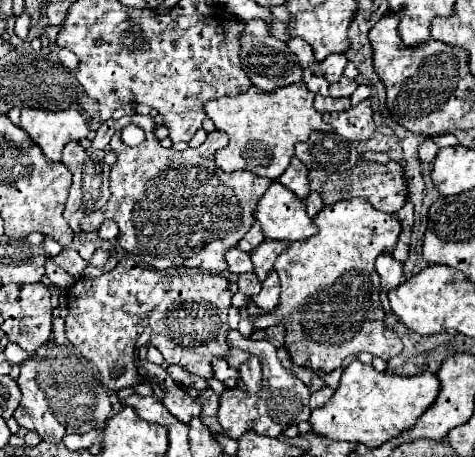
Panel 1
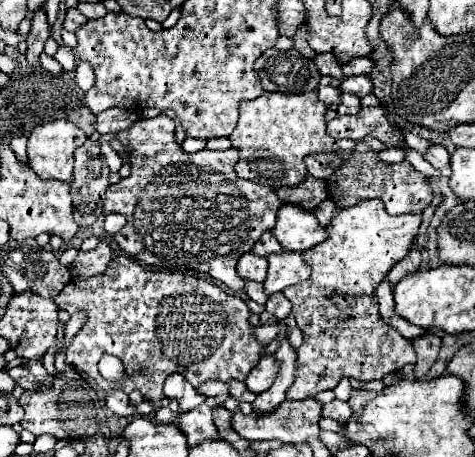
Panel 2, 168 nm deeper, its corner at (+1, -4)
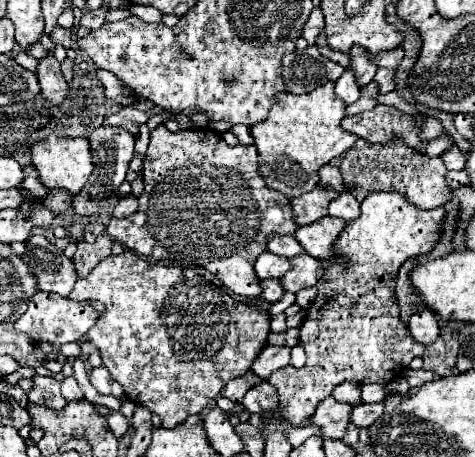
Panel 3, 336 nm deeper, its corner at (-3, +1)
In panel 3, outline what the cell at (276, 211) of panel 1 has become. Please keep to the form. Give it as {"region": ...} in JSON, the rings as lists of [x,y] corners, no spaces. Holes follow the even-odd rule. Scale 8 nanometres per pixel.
{"region":[[[325,216],[309,226],[301,226],[295,232],[295,238],[301,242],[305,252],[317,260],[325,262],[345,262],[341,256],[337,256],[333,244],[339,238],[339,232],[345,228],[345,220]]]}

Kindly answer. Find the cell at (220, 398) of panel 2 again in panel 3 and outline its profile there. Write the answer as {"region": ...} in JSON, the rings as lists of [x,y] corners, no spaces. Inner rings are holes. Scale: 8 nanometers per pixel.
{"region":[[[247,372],[247,376],[241,376],[241,378],[235,378],[235,380],[229,380],[223,388],[223,396],[233,400],[233,402],[241,402],[245,392],[249,388],[253,388],[255,384],[259,384],[259,378],[253,374],[253,372]]]}

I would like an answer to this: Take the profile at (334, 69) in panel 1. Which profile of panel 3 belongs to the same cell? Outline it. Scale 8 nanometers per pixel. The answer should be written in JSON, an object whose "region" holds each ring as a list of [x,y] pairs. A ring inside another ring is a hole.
{"region":[[[395,48],[395,50],[387,50],[387,52],[379,52],[375,56],[371,56],[371,60],[377,64],[377,66],[385,66],[385,68],[397,68],[403,60],[405,52],[401,48]]]}

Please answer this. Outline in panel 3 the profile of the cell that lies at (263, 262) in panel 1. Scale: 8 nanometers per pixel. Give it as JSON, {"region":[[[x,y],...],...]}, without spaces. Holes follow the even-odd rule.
{"region":[[[299,254],[291,262],[293,262],[293,268],[281,278],[281,284],[285,286],[285,290],[299,292],[303,288],[315,286],[323,278],[323,272],[325,272],[323,262],[315,260],[313,256]]]}

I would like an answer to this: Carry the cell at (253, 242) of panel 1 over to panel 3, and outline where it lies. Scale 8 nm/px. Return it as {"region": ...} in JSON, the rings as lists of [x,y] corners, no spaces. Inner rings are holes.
{"region":[[[275,236],[267,242],[267,250],[277,254],[277,256],[293,258],[293,256],[303,252],[303,246],[295,240],[295,236]]]}

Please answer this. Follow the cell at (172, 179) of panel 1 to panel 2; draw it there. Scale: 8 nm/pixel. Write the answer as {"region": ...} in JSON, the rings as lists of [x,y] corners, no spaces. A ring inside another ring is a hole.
{"region":[[[165,113],[147,121],[139,119],[133,127],[115,133],[115,139],[119,139],[129,151],[131,175],[107,187],[103,213],[121,213],[127,219],[125,227],[115,235],[115,241],[125,253],[139,259],[141,265],[155,269],[193,269],[223,281],[233,291],[239,291],[243,289],[243,279],[237,275],[235,263],[243,253],[251,251],[265,231],[275,227],[275,215],[281,201],[271,187],[251,183],[235,175],[233,165],[239,159],[239,151],[235,147],[225,151],[203,149],[197,153],[185,153],[175,143],[173,133],[175,121]]]}

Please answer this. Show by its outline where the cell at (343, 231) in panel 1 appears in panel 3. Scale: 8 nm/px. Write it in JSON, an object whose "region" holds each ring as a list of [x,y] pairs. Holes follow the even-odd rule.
{"region":[[[371,192],[367,200],[361,204],[361,216],[347,224],[335,242],[335,250],[339,256],[347,258],[347,264],[329,264],[325,268],[325,276],[319,280],[319,296],[307,310],[307,320],[301,326],[301,346],[305,348],[307,362],[303,368],[291,365],[276,370],[269,376],[269,382],[279,392],[281,412],[285,420],[291,420],[293,426],[307,426],[307,420],[315,414],[317,404],[327,398],[333,388],[341,382],[357,382],[357,384],[389,384],[399,378],[409,362],[415,356],[423,356],[425,346],[415,342],[407,332],[403,322],[399,320],[399,304],[395,296],[395,276],[401,264],[409,258],[417,258],[429,254],[437,242],[441,240],[441,224],[445,220],[445,208],[423,210],[415,208],[403,194],[399,192]]]}

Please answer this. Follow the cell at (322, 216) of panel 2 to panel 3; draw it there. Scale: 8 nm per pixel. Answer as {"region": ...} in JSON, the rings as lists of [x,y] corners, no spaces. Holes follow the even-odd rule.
{"region":[[[343,192],[339,198],[335,198],[329,204],[329,216],[335,218],[343,218],[345,222],[351,222],[355,218],[359,218],[361,208],[359,208],[359,200],[355,200],[355,196],[351,196],[351,192]]]}

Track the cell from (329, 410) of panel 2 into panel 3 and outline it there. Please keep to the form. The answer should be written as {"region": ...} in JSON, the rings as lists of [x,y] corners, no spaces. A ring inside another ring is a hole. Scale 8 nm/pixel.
{"region":[[[377,402],[377,404],[359,404],[353,410],[351,422],[357,424],[357,426],[361,426],[361,428],[369,428],[383,414],[383,410],[385,410],[383,402]]]}

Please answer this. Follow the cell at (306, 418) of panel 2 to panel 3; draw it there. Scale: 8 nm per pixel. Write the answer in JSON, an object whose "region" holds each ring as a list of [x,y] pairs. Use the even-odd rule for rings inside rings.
{"region":[[[327,396],[315,416],[311,418],[311,426],[317,426],[321,428],[323,432],[323,440],[327,438],[343,438],[345,432],[347,432],[347,424],[351,422],[351,410],[353,410],[353,404],[347,404],[347,402],[339,402],[335,400],[333,396]]]}

